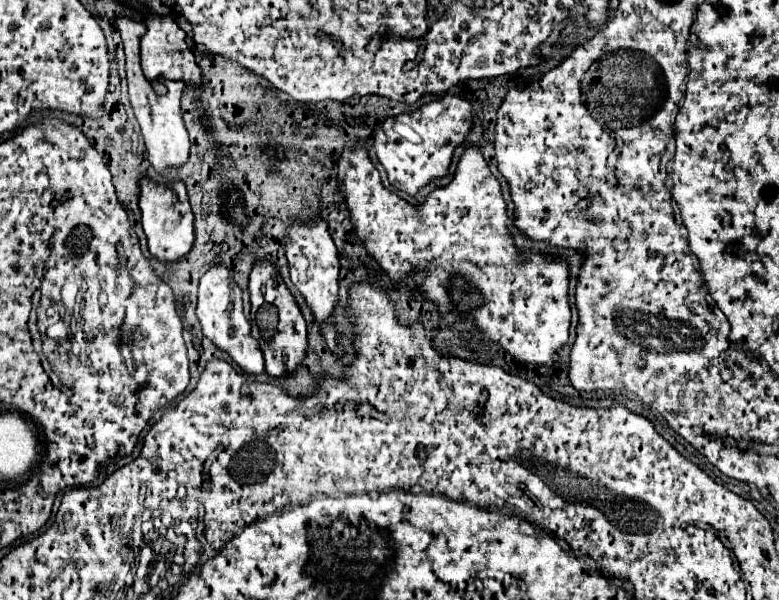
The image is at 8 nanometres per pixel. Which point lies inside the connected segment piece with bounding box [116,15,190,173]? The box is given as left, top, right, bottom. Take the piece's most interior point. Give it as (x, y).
(160, 118)

